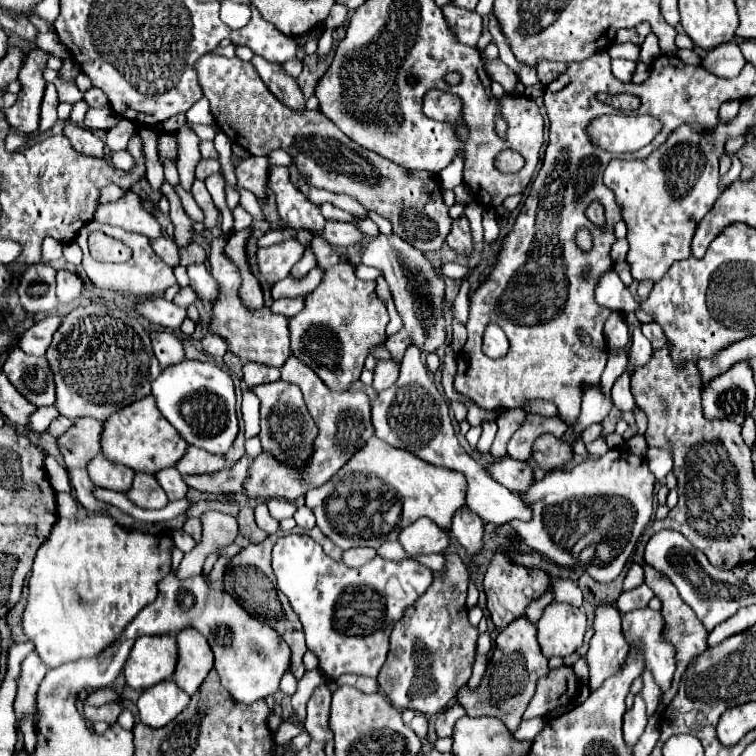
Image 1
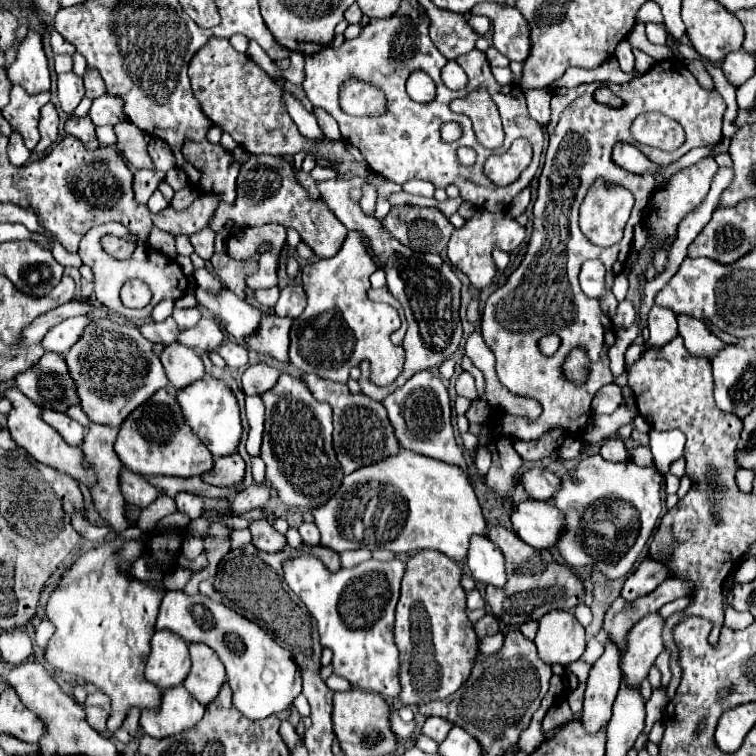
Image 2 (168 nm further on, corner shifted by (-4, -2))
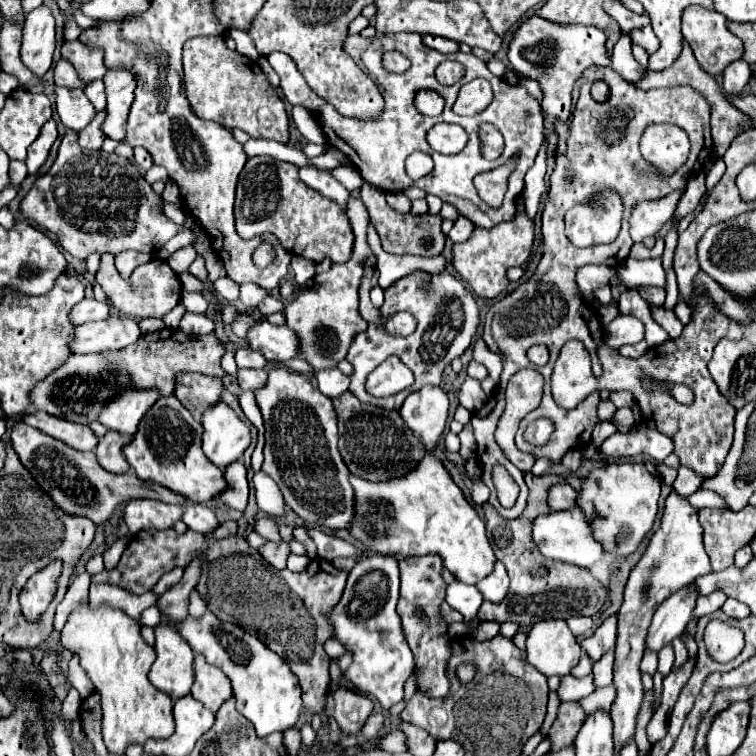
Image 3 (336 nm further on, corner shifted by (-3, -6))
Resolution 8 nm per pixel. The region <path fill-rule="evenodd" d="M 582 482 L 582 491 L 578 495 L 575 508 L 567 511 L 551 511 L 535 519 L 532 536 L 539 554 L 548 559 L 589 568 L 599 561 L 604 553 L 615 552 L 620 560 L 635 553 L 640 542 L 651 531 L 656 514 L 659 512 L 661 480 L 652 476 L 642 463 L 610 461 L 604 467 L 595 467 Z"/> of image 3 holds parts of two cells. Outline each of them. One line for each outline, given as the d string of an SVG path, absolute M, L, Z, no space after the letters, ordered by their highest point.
M610 461L604 467L595 467L582 479L582 491L578 495L577 507L583 508L595 534L595 538L603 544L605 553L614 553L620 560L635 553L640 542L651 531L654 520L659 512L658 500L660 497L661 480L646 470L642 463L632 461Z
M577 506L572 510L551 511L547 515L539 515L533 523L532 536L541 556L577 567L592 567L605 553L603 544L595 538L591 520L583 508Z

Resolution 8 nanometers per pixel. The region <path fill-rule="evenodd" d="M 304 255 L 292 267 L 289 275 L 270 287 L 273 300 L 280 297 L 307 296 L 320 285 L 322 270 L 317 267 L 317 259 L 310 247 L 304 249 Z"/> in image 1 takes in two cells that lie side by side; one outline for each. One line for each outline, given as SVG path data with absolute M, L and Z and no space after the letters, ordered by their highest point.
M310 247L305 248L303 254L301 259L293 265L294 267L292 267L292 270L289 272L289 275L294 278L303 278L317 266L317 259L315 259Z
M315 266L303 278L294 278L288 275L270 287L270 294L273 300L277 300L280 297L298 297L307 296L313 292L320 285L321 278L323 278L323 272L319 267Z

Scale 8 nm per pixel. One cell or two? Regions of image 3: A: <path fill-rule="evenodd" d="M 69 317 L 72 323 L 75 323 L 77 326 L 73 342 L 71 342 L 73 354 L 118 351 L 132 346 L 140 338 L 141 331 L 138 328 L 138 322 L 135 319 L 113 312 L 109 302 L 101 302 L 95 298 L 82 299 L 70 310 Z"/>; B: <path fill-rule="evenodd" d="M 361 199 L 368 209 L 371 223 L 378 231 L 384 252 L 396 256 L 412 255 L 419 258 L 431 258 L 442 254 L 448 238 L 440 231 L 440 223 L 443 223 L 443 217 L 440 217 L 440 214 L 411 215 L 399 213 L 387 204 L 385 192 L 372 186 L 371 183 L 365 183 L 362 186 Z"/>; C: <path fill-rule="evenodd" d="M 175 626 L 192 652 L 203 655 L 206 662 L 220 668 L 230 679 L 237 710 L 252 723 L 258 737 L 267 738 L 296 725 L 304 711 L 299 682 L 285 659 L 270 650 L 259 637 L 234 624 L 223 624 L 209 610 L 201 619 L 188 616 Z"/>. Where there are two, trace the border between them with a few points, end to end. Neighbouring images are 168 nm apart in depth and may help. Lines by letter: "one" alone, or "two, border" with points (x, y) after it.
A: two, border (112, 311), (109, 316), (101, 320), (88, 321), (76, 325)
B: one
C: one

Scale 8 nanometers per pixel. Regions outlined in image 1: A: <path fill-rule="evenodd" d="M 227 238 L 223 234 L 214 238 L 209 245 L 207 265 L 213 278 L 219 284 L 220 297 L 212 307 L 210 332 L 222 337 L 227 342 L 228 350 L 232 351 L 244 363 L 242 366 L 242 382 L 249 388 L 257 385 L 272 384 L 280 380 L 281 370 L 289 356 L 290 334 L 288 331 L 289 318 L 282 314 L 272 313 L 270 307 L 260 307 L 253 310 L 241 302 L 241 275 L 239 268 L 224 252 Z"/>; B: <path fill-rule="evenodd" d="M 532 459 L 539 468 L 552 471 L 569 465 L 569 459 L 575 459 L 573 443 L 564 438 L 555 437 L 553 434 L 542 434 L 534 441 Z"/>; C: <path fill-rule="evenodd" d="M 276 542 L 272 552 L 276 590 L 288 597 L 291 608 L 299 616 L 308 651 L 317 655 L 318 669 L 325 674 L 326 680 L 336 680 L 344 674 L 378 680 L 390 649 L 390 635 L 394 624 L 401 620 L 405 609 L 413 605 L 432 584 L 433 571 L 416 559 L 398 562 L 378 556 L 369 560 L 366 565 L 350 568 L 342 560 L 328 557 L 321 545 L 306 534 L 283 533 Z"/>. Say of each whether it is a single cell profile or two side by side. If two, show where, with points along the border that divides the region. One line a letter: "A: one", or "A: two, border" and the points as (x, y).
A: two, border (244, 362), (262, 362), (279, 368)
B: one
C: one

